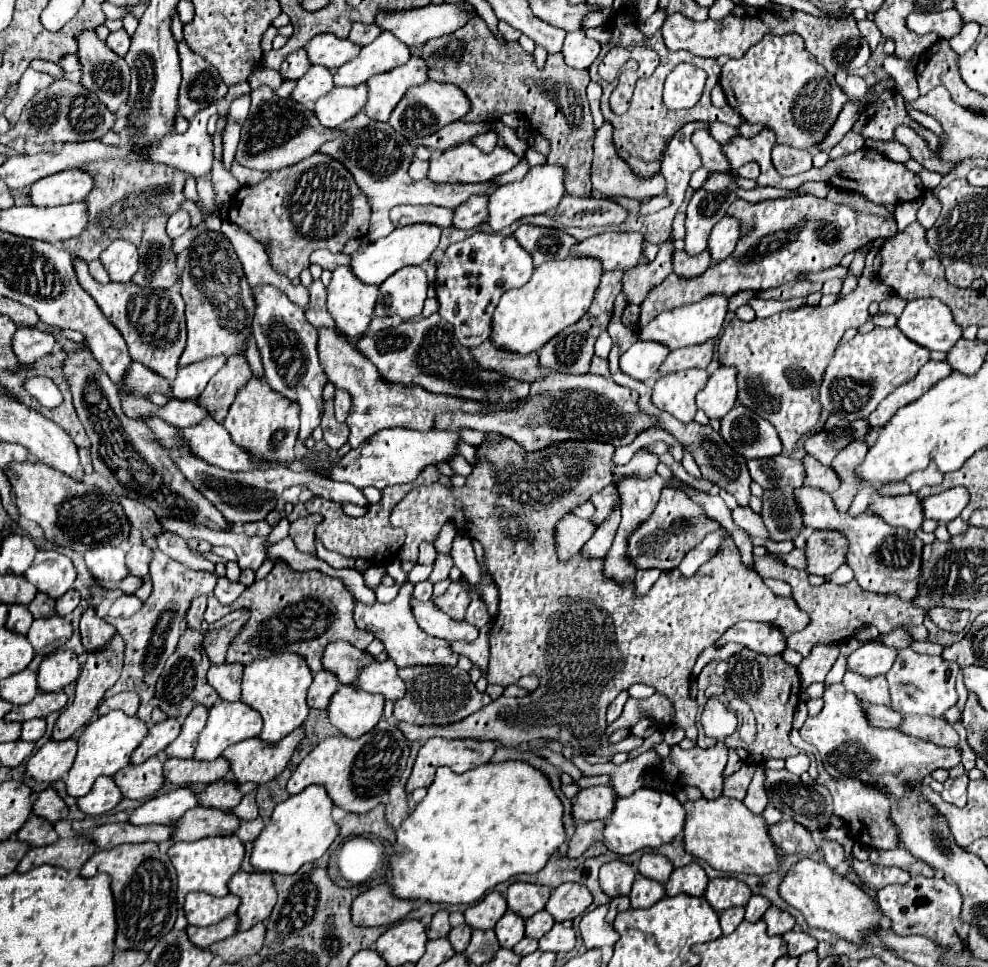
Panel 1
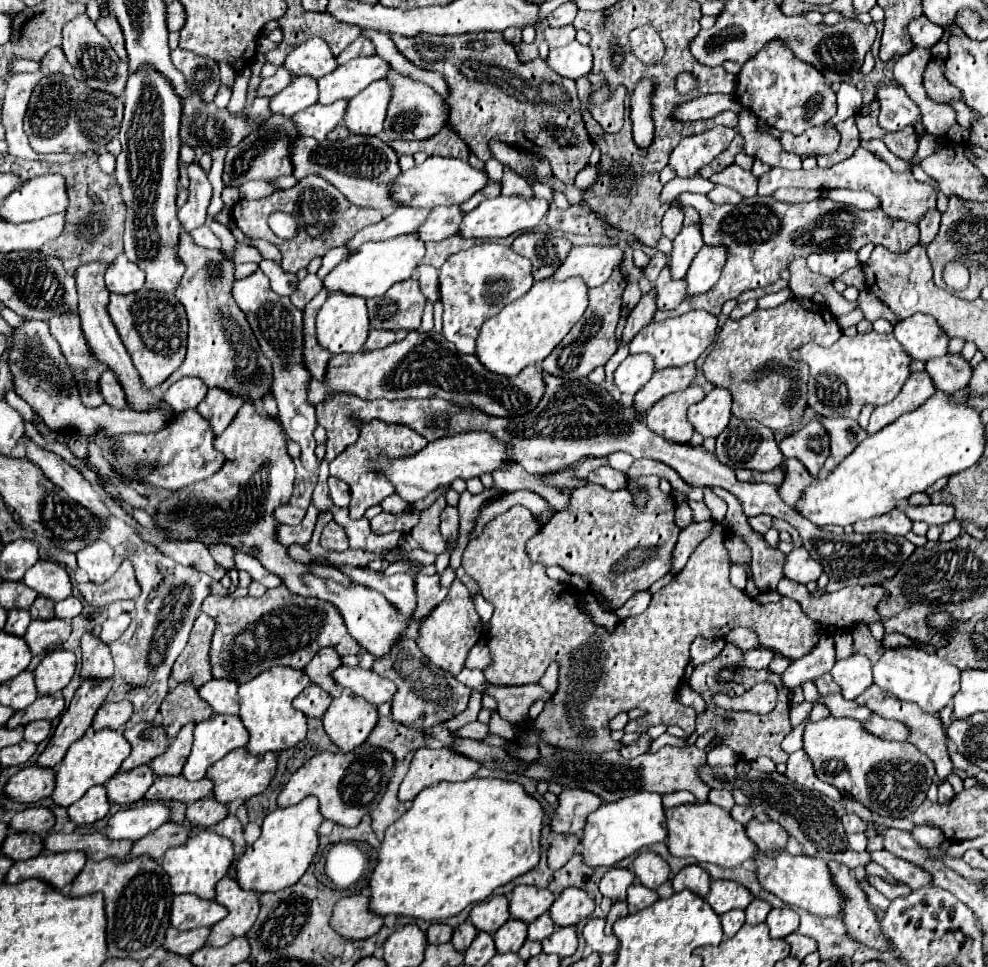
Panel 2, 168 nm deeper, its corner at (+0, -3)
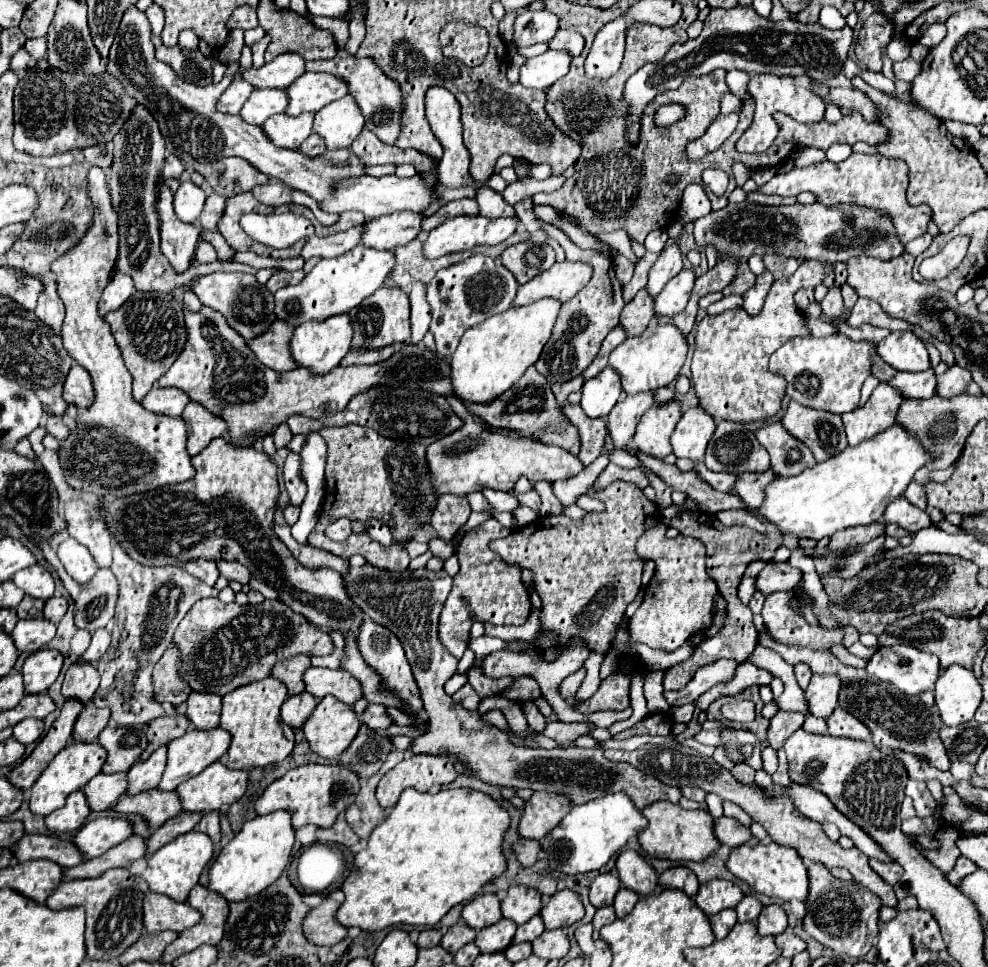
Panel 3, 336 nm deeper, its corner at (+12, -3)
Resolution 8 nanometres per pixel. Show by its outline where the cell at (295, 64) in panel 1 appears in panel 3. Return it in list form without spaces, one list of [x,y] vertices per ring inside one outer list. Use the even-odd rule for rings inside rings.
[[[234,78],[232,84],[226,88],[226,92],[220,96],[218,110],[228,114],[238,114],[250,94],[252,94],[252,84],[248,84],[246,80]]]

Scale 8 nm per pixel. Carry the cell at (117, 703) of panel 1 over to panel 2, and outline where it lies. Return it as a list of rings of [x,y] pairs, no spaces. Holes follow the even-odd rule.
[[[126,700],[124,702],[104,702],[94,716],[92,728],[94,730],[102,730],[102,728],[118,730],[130,720],[130,716],[132,716],[132,704],[128,704]]]

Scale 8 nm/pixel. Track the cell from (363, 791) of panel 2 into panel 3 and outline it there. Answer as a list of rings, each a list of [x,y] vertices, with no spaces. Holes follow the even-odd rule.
[[[306,764],[286,772],[282,778],[274,780],[256,802],[258,814],[270,814],[276,810],[292,810],[292,826],[300,828],[302,824],[316,824],[320,828],[330,828],[336,822],[336,816],[344,812],[356,794],[360,792],[360,776],[342,764]]]

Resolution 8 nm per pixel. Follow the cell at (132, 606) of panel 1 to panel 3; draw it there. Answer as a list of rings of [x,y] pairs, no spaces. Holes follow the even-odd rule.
[[[106,628],[96,630],[94,636],[92,636],[92,642],[90,642],[90,646],[88,646],[88,650],[82,654],[82,660],[86,660],[86,662],[96,662],[96,660],[108,650],[110,638],[112,638],[112,636],[110,636],[110,632],[108,632]]]

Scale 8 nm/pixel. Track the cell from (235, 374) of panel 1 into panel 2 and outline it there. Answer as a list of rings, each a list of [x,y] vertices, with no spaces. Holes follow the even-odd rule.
[[[210,388],[206,398],[200,402],[198,412],[210,422],[214,436],[220,436],[234,420],[242,404],[244,404],[242,400],[230,398],[228,392],[220,392],[220,388]]]

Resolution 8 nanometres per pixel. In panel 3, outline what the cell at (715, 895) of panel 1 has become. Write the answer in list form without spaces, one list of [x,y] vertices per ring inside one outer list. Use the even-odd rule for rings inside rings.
[[[710,880],[700,886],[694,902],[706,912],[706,916],[714,916],[720,910],[734,908],[744,898],[742,890],[730,880]]]

